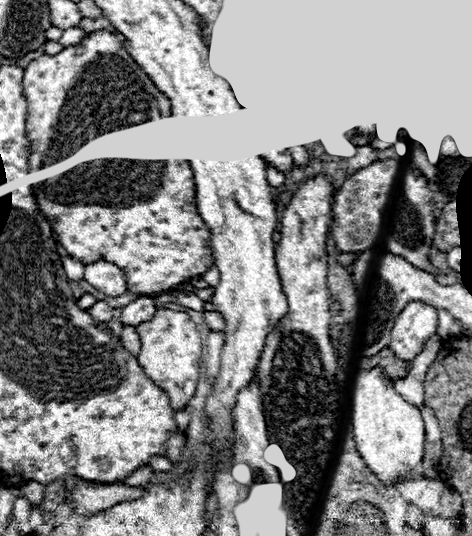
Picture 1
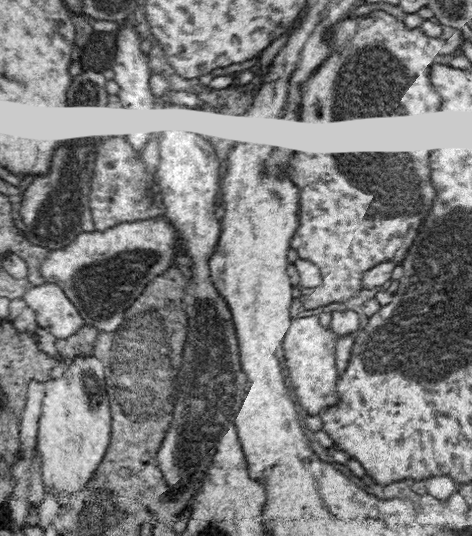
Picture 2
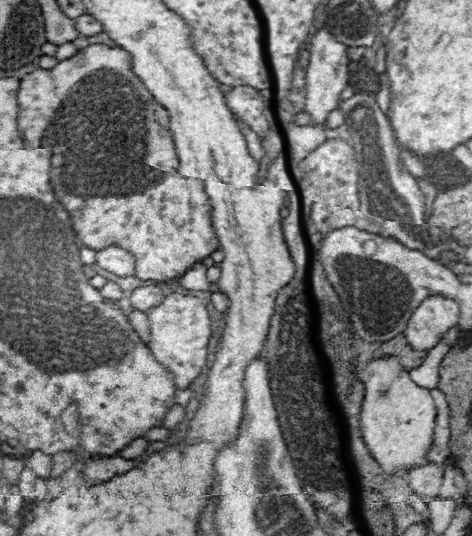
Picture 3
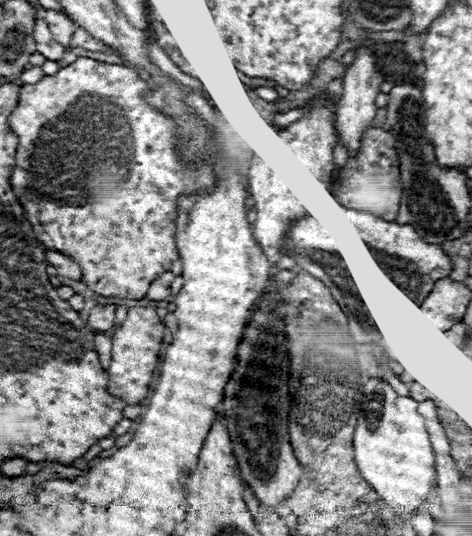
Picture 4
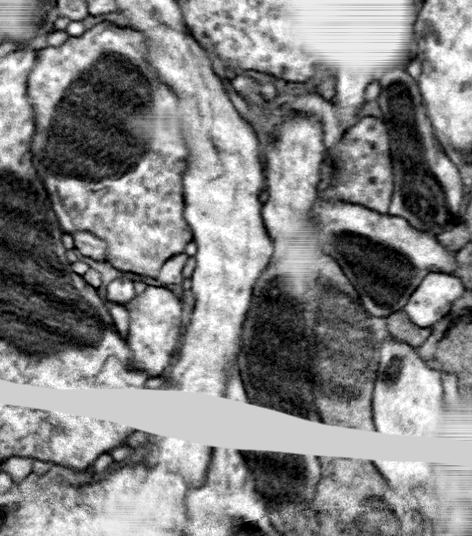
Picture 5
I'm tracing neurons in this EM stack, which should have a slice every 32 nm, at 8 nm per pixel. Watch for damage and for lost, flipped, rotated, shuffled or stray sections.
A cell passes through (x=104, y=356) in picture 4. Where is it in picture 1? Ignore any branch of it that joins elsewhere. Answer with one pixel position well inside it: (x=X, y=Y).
(x=130, y=340)

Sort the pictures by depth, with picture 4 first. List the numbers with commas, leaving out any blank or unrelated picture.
4, 2, 5, 3, 1

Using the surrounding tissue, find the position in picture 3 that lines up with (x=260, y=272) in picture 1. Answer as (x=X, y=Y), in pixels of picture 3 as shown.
(x=266, y=245)

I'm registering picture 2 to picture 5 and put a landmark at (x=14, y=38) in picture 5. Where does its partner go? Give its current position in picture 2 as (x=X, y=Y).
(x=455, y=55)

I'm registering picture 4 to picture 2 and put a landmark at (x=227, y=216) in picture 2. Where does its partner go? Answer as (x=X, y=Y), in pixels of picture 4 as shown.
(x=244, y=222)

